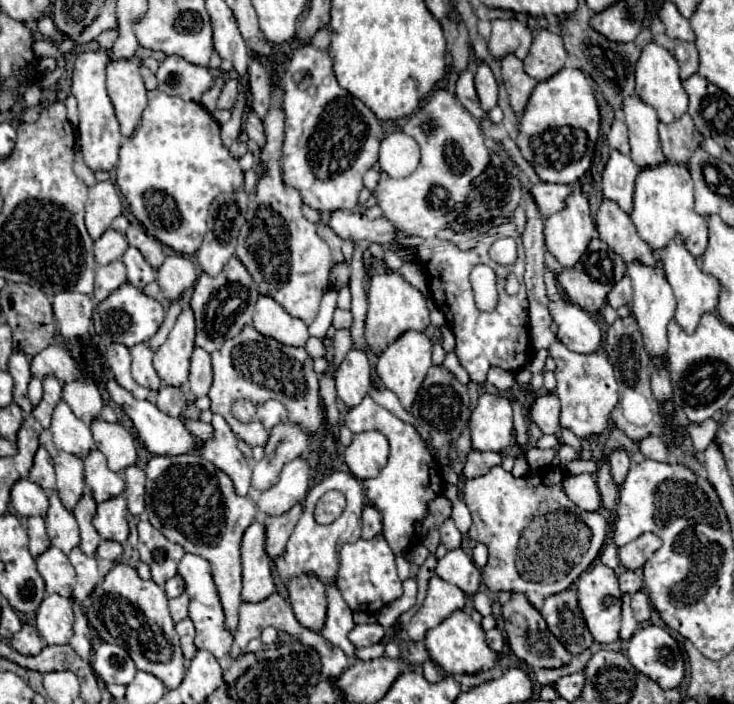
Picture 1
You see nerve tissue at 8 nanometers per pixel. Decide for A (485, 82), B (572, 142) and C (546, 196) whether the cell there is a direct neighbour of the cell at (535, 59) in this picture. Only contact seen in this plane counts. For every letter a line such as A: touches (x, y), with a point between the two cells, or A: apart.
A: apart
B: touches (553, 75)
C: apart

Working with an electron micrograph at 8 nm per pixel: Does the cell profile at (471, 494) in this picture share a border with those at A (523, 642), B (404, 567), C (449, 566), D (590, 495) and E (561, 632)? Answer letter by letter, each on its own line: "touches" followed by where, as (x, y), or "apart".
A: touches (526, 598)
B: apart
C: touches (481, 577)
D: touches (572, 501)
E: touches (554, 593)

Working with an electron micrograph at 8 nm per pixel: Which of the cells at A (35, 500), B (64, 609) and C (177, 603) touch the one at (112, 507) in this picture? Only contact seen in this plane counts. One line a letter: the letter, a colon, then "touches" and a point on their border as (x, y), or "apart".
A: apart
B: apart
C: apart

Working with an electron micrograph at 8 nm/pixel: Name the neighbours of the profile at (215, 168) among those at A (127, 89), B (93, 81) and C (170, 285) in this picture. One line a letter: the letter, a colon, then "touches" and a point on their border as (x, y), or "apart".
A: touches (141, 116)
B: touches (118, 154)
C: touches (181, 252)

